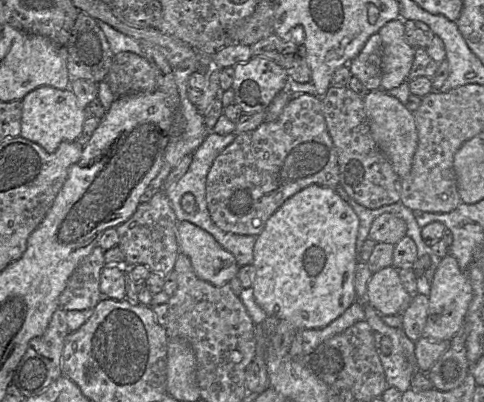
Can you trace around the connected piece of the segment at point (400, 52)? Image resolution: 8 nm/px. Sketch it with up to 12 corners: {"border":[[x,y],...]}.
{"border":[[402,19],[378,33],[383,44],[380,89],[408,80],[416,47]]}

